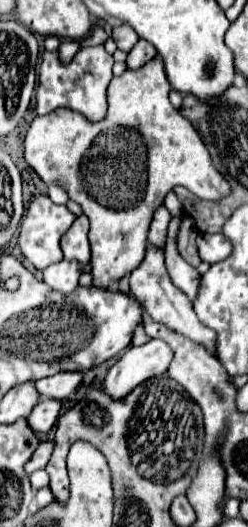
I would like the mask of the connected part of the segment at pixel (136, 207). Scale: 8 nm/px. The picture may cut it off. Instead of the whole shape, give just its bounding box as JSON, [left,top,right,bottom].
[24,56,228,288]

